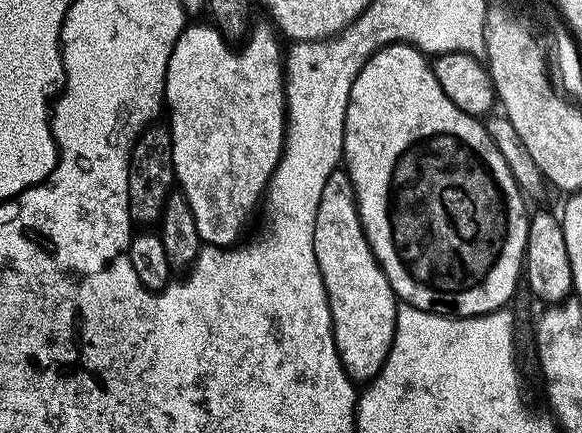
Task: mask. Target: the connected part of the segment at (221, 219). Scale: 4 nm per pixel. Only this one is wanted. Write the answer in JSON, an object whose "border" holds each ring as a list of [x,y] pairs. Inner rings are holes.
{"border":[[[267,23],[250,32],[240,55],[231,48],[234,46],[223,32],[214,26],[188,26],[169,61],[165,100],[169,115],[171,111],[169,154],[178,186],[183,186],[180,187],[181,194],[189,201],[193,217],[197,217],[197,233],[209,247],[231,249],[242,240],[239,238],[246,233],[247,222],[254,217],[258,207],[260,210],[277,165],[283,160],[288,125],[285,51],[279,48],[280,32]]]}

